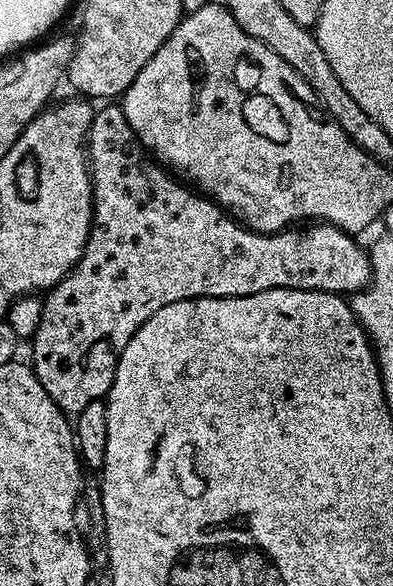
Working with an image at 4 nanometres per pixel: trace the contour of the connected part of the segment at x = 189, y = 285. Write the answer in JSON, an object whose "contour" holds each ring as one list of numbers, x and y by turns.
{"contour":[[123,107,104,108,101,112,99,109,93,115,92,129,88,131,86,141,86,159,90,165,90,179,92,181,92,229,88,235,84,252,81,254,80,261,77,262,75,268,68,275,63,276,43,297,42,318,38,322,38,330,30,338,33,360,31,360,31,363,34,365,38,382,42,382,46,394,50,394,50,398,54,398,56,405,66,414,79,414,82,410,86,410,86,406,90,406,90,402,104,400,107,397,110,386,114,382,116,363,126,346,126,342,130,342,130,338,135,332,155,312,162,310,162,306,170,306,170,302,197,300,200,296,245,296,246,294,258,294,262,290,274,290,275,288,297,288,298,290,314,290,315,292,355,294,361,291,372,277,372,263,369,253,365,249,363,252,352,241,355,239,341,228,320,222,315,226,305,227,308,228,305,232,292,232,296,230,285,230,271,234,254,232,229,216,219,204,213,202,209,197,197,194,191,187,185,186,179,179,173,178,159,163,153,162,151,159,148,159,149,161,144,160,144,156,146,157,145,149,137,140,136,135,132,133,132,127,126,122]]}

